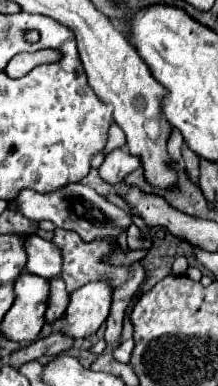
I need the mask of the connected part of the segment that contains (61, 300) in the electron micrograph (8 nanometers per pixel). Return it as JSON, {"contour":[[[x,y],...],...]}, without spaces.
{"contour":[[[51,279],[49,283],[51,283],[51,297],[49,297],[49,309],[45,313],[45,319],[51,325],[51,321],[59,319],[65,313],[67,301],[69,301],[69,293],[65,289],[63,279]]]}

